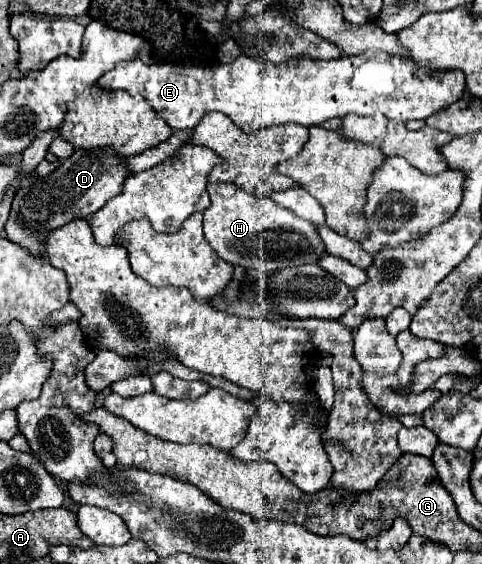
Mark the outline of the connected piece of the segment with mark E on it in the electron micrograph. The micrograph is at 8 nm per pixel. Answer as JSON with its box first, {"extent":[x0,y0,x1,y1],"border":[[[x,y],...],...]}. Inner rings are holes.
{"extent":[97,53,465,133],"border":[[[389,53],[345,55],[339,59],[313,59],[301,55],[287,63],[271,63],[239,55],[229,65],[211,67],[179,67],[179,65],[147,65],[139,57],[121,61],[97,81],[101,89],[123,89],[141,95],[173,129],[193,129],[209,111],[221,111],[245,133],[263,127],[295,121],[305,127],[321,125],[333,117],[349,113],[373,115],[383,113],[389,119],[409,121],[427,119],[447,103],[461,99],[465,75],[461,71],[445,71],[439,75],[415,77],[419,67],[411,59]]]}

